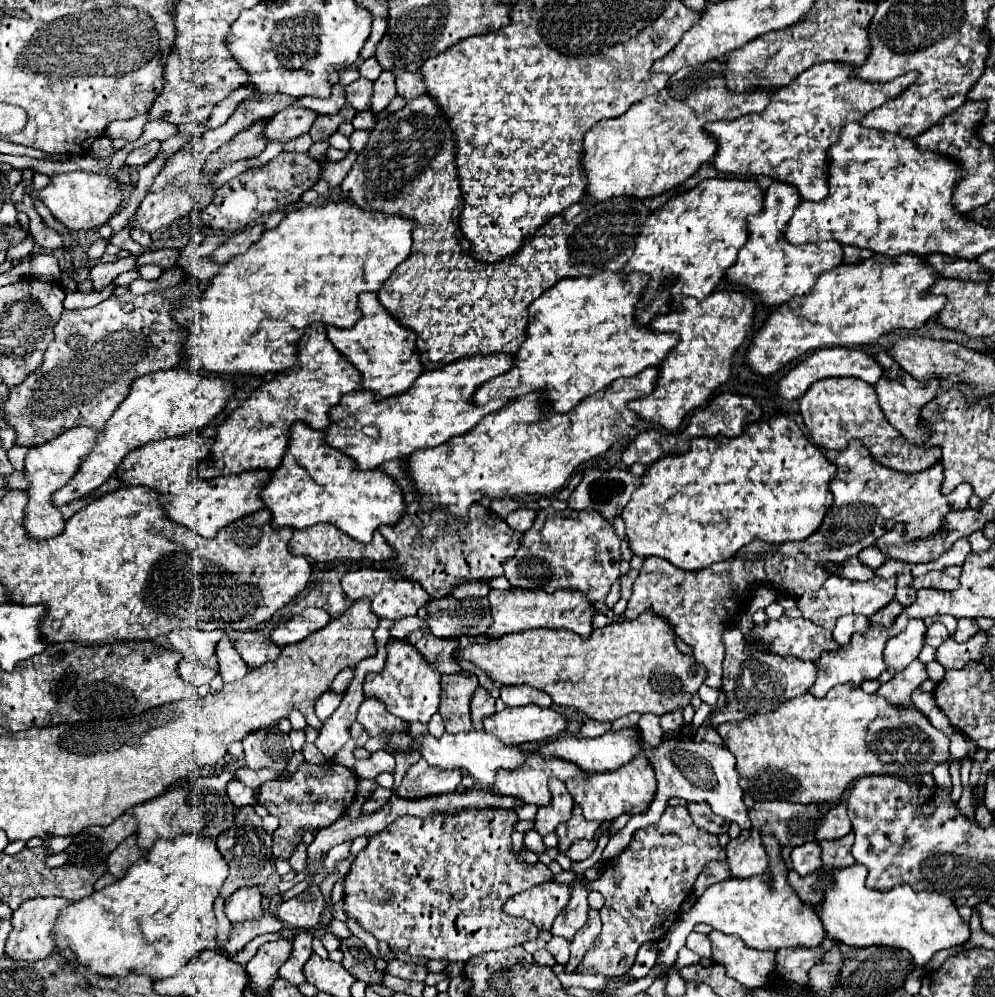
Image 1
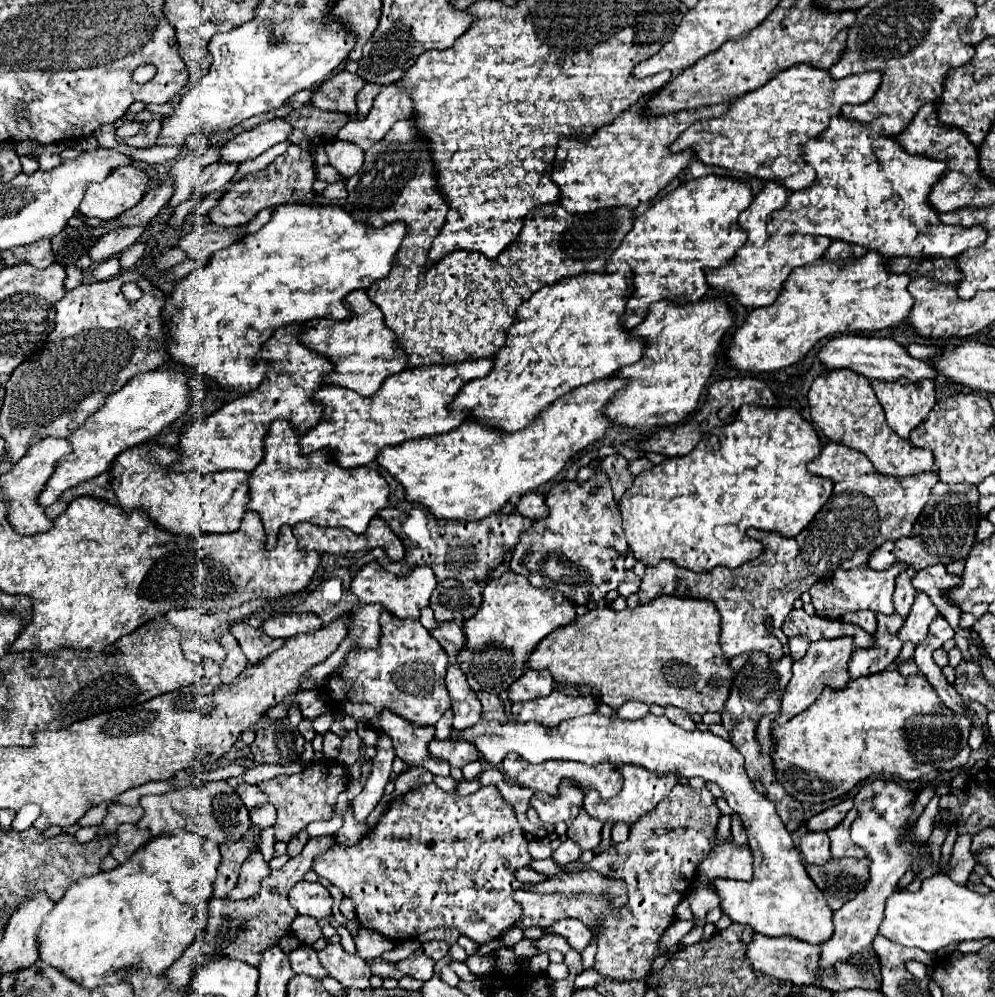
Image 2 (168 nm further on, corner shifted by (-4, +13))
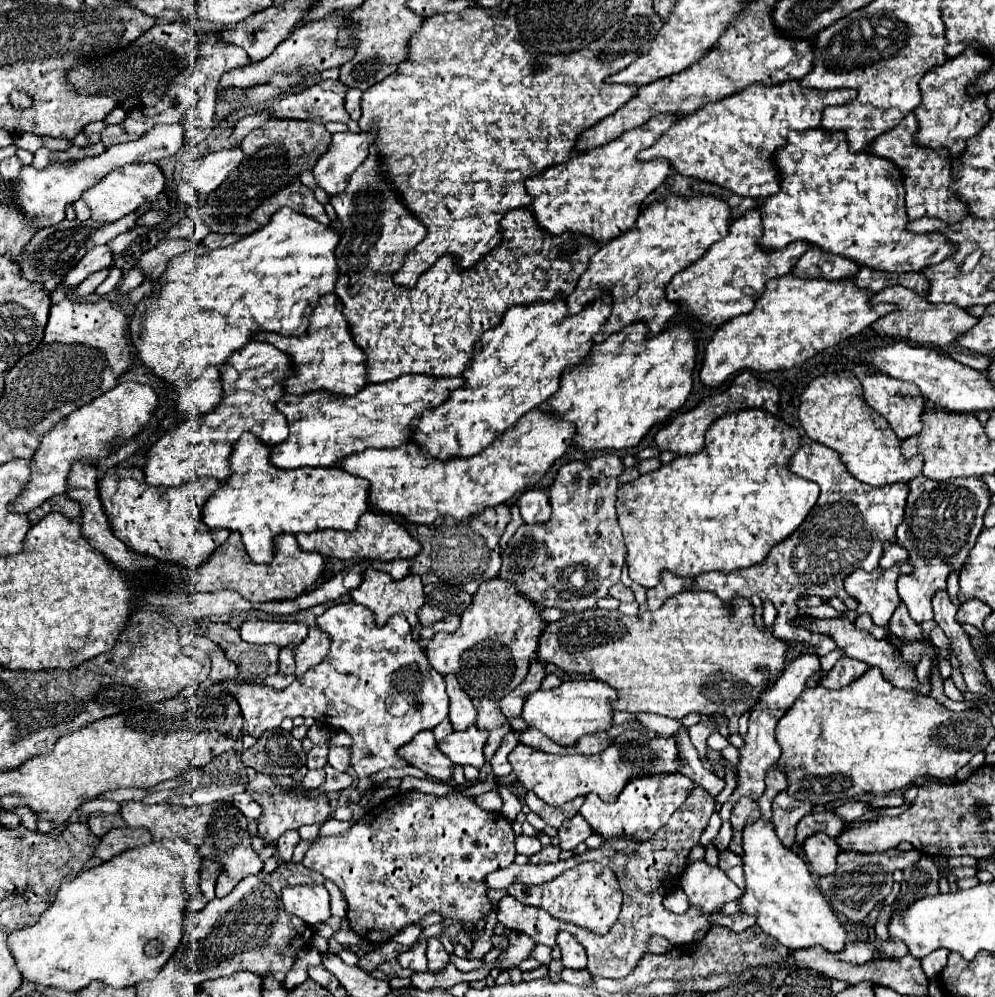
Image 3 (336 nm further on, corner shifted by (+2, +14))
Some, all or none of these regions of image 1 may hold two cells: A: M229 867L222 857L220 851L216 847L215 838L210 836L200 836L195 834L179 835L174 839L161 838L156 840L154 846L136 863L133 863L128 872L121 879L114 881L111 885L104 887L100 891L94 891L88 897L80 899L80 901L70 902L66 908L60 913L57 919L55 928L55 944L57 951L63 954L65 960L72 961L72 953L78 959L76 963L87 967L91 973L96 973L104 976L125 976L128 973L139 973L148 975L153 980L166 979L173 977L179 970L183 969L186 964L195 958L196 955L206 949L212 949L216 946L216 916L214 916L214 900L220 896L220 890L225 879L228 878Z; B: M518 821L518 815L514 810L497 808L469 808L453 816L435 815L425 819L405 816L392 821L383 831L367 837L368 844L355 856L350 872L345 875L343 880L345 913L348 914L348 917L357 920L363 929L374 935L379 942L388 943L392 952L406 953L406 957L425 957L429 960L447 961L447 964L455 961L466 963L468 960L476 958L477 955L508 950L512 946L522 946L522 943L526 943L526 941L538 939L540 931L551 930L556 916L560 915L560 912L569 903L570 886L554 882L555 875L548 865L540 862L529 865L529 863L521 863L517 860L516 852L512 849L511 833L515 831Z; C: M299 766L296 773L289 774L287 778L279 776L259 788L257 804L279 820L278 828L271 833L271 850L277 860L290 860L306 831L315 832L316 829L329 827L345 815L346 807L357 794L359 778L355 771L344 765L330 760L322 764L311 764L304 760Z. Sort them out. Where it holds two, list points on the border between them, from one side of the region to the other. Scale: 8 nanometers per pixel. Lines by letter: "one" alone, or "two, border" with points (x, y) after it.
A: one
B: two, border (552, 880), (517, 892), (503, 904), (503, 909), (510, 915), (522, 916), (541, 930)
C: one

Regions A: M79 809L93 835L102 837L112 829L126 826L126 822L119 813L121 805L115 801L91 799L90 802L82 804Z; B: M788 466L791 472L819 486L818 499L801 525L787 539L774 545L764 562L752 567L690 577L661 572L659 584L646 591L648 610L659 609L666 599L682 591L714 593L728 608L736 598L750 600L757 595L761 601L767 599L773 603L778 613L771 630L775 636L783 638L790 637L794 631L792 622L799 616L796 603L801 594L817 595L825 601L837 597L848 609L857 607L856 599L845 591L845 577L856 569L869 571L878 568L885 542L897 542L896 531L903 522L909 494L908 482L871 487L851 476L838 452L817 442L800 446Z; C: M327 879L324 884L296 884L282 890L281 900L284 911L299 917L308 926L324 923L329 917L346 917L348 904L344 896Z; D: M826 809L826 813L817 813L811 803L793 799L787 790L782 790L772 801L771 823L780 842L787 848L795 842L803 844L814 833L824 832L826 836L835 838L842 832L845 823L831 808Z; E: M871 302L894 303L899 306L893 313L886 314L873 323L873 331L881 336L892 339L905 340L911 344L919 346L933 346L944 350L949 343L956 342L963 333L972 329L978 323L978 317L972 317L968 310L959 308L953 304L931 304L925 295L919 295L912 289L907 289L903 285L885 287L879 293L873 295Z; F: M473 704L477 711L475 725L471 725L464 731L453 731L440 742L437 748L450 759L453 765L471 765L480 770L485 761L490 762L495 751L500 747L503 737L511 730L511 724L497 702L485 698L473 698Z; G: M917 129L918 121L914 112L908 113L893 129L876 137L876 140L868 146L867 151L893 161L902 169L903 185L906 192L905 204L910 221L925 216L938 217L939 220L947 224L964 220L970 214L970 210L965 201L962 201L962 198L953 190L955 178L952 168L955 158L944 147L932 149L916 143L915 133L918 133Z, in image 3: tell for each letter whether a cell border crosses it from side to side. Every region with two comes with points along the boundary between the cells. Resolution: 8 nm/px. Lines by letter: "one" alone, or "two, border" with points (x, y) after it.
A: two, border (118, 812), (97, 811), (85, 820)
B: one
C: two, border (324, 884), (330, 899), (329, 912), (331, 914)
D: two, border (814, 810), (806, 814), (797, 823), (795, 841)
E: one
F: two, border (475, 724), (477, 728), (487, 734), (482, 748), (485, 760)
G: one

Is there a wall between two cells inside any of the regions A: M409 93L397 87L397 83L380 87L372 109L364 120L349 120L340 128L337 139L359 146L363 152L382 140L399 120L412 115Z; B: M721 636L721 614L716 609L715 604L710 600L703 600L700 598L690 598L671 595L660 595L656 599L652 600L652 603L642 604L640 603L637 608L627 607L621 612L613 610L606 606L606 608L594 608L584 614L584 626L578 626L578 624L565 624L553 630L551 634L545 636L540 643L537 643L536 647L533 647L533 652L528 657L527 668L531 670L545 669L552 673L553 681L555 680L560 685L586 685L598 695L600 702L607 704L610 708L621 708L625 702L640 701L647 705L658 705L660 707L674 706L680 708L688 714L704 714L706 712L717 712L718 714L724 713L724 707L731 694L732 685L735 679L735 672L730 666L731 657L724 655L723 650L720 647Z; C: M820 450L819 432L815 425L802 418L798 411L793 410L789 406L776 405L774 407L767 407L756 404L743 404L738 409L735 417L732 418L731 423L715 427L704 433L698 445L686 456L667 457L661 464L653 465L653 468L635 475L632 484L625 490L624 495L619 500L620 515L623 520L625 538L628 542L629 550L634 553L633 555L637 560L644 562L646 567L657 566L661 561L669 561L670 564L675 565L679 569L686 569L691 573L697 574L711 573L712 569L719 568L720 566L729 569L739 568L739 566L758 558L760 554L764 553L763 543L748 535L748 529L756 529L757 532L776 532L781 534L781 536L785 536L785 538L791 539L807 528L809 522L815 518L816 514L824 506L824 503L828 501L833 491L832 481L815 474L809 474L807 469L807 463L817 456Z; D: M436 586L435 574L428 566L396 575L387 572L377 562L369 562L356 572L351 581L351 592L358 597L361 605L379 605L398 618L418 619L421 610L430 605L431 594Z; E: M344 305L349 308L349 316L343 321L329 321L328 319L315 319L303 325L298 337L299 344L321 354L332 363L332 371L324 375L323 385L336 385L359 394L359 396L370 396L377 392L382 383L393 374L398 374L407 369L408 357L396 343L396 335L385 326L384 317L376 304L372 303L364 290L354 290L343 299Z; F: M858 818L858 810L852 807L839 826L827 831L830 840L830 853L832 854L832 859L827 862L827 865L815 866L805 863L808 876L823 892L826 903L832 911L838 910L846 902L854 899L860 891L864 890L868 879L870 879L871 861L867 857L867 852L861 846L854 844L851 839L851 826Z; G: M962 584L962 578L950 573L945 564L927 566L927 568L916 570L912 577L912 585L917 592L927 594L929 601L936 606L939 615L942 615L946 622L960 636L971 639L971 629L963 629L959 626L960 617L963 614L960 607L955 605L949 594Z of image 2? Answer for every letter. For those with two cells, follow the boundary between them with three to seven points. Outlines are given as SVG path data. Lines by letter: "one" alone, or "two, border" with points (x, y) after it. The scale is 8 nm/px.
A: one
B: one
C: one
D: one
E: one
F: two, border (866, 857), (845, 856), (832, 858)
G: one

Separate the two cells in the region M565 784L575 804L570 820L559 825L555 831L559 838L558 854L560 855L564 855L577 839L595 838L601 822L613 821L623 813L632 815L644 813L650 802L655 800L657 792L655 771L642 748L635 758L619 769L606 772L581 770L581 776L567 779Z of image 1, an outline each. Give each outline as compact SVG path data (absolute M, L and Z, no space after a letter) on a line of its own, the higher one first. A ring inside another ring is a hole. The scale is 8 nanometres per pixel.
M642 748L635 758L619 769L606 772L581 770L581 776L567 779L565 784L575 804L582 807L584 817L593 822L613 821L623 813L632 815L644 813L650 802L655 800L657 792L655 771Z
M574 804L570 820L559 825L555 831L559 838L558 854L564 855L577 839L595 838L600 824L601 822L593 822L593 820L586 819L582 807Z

